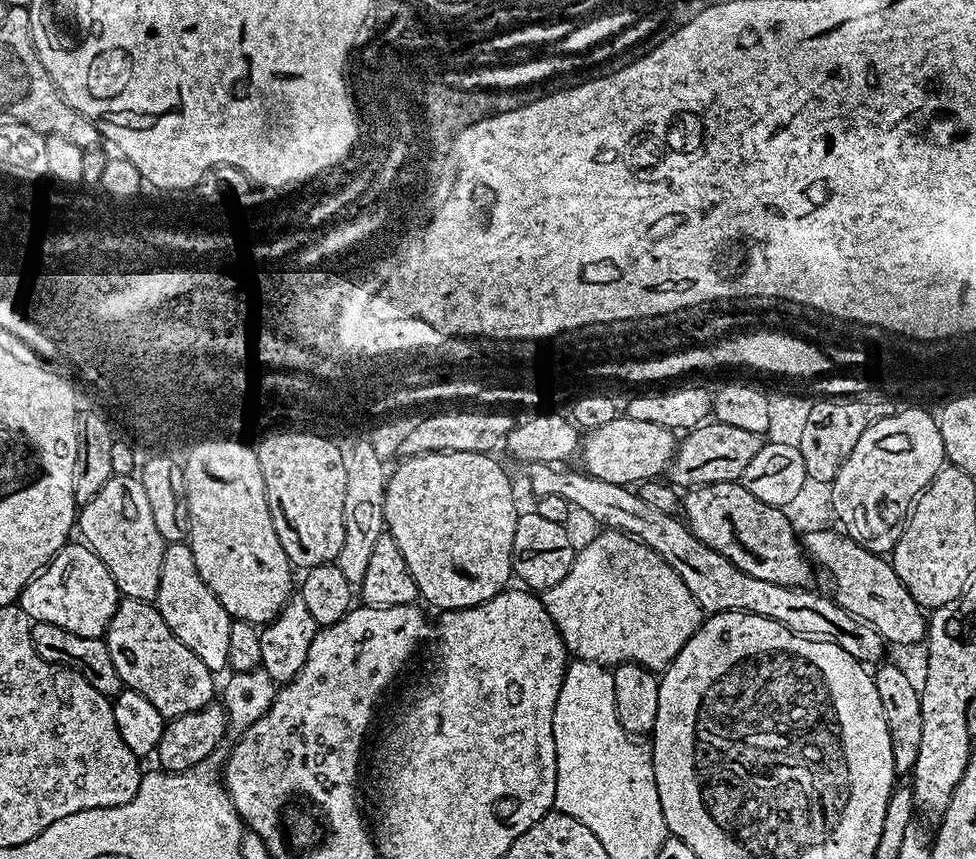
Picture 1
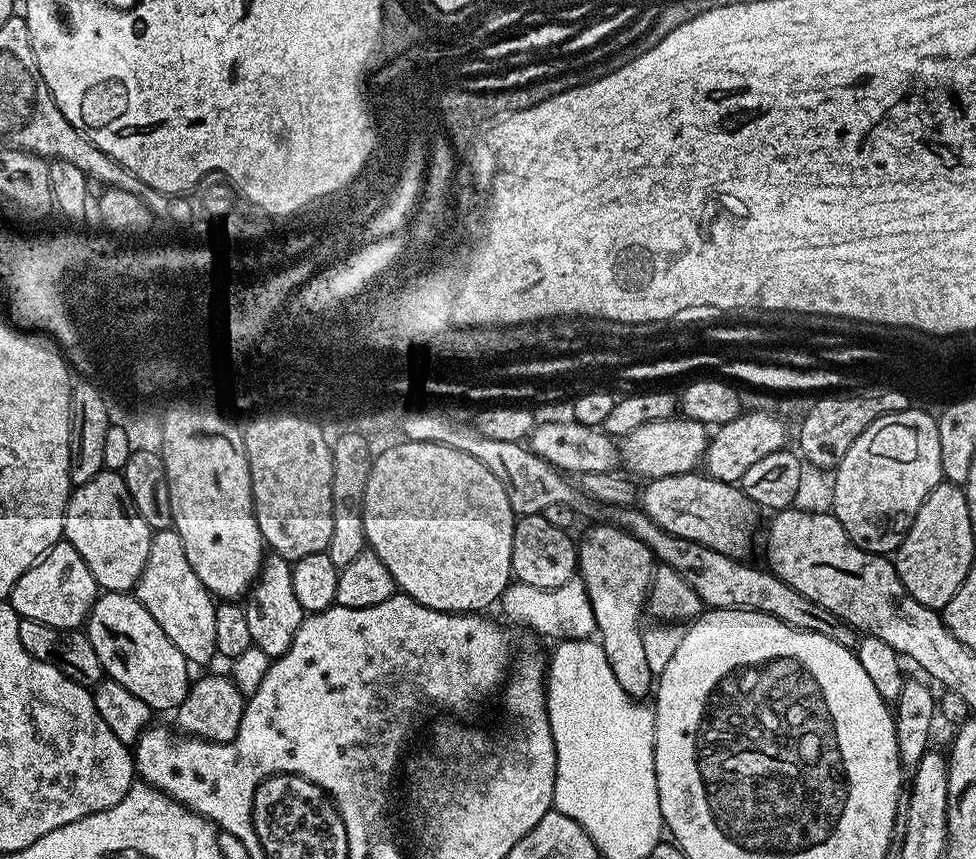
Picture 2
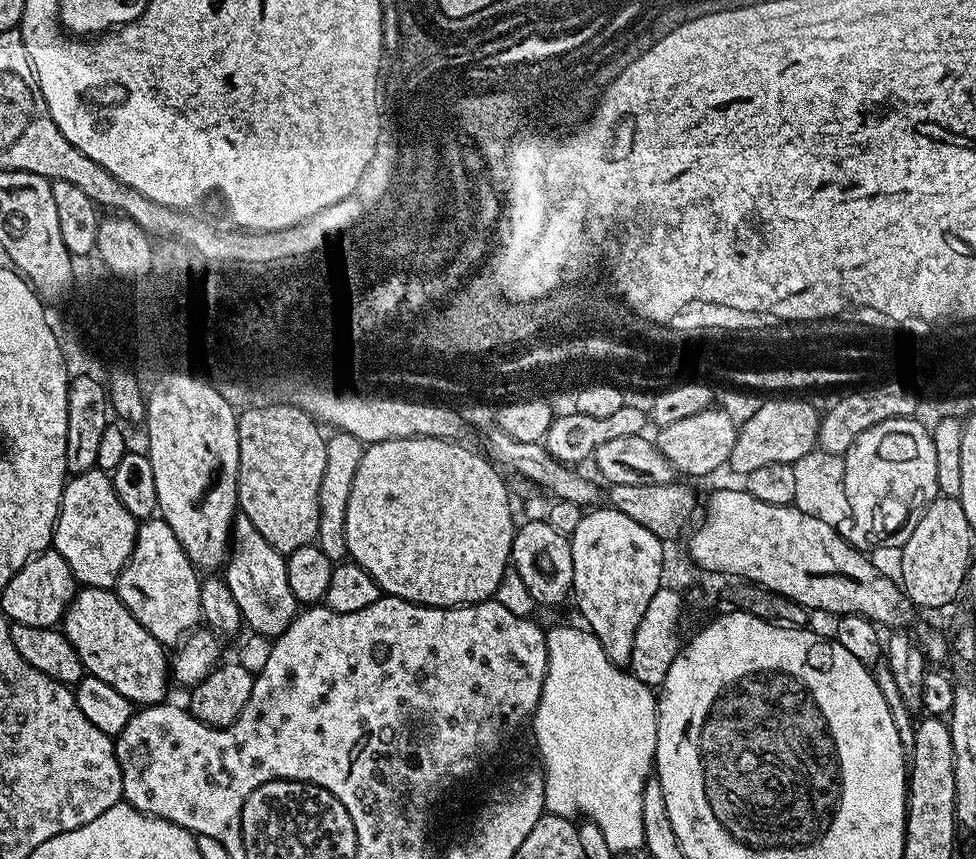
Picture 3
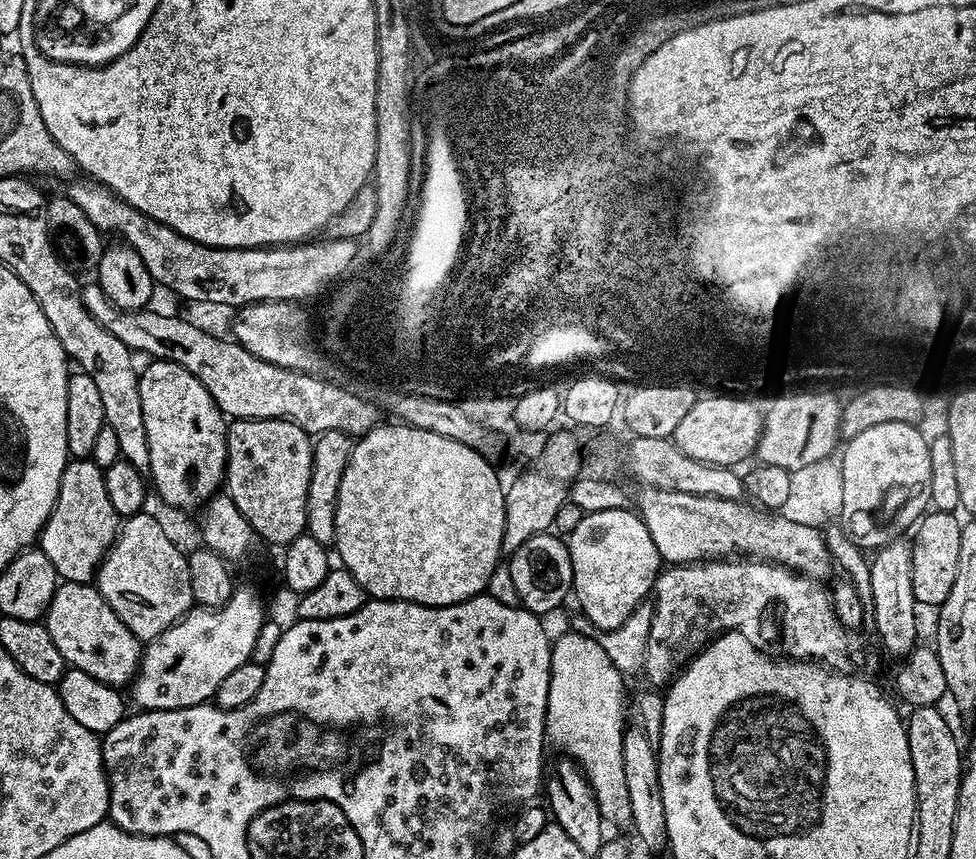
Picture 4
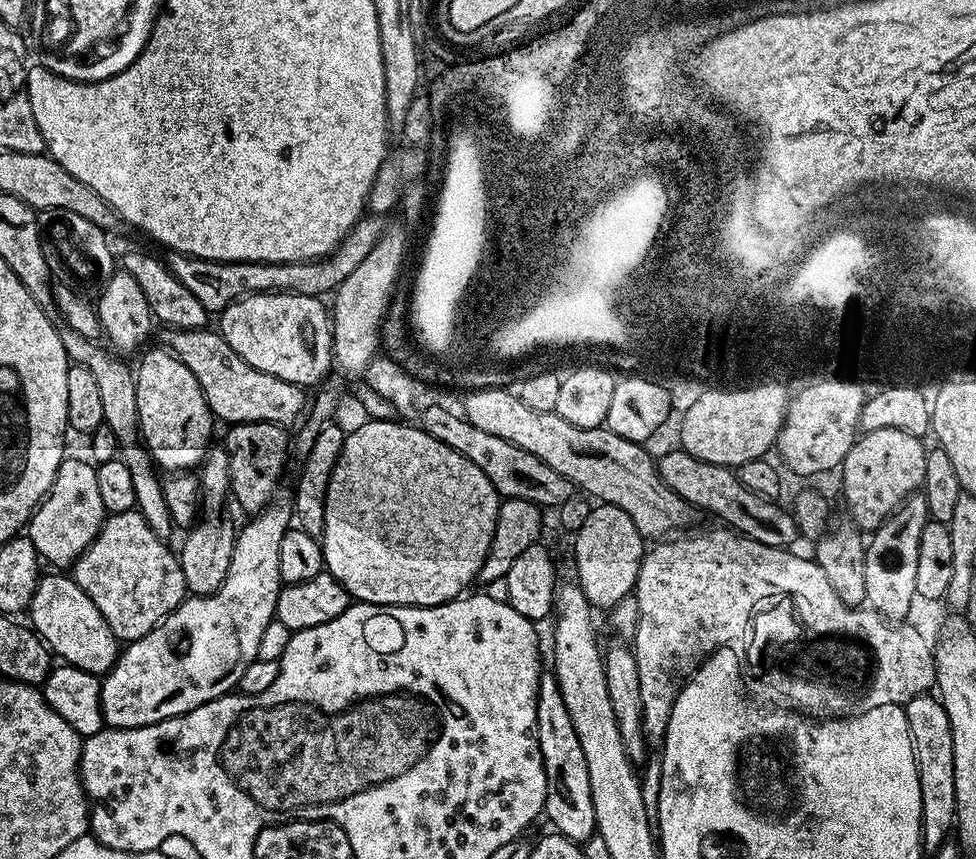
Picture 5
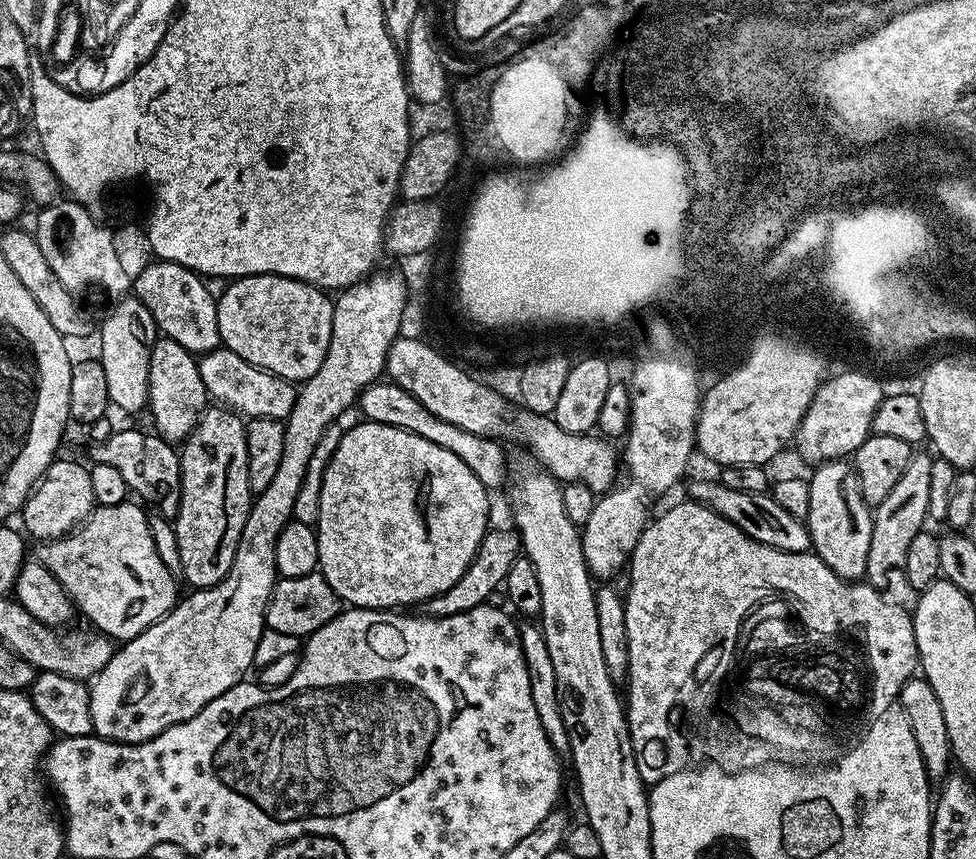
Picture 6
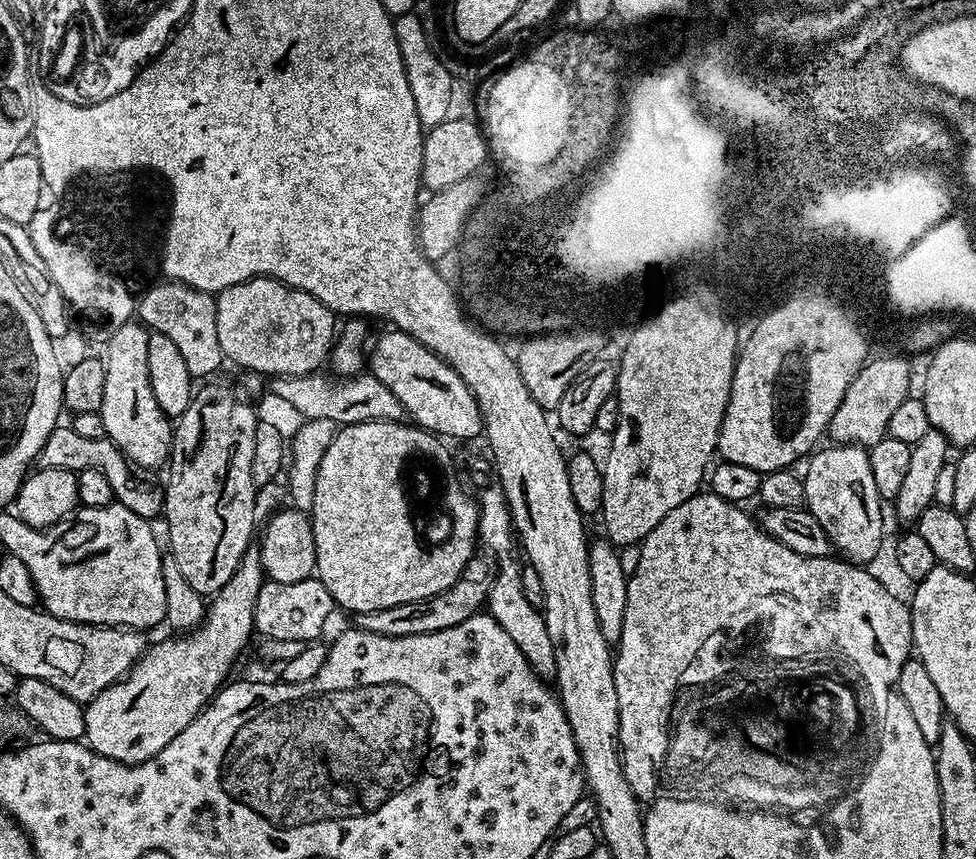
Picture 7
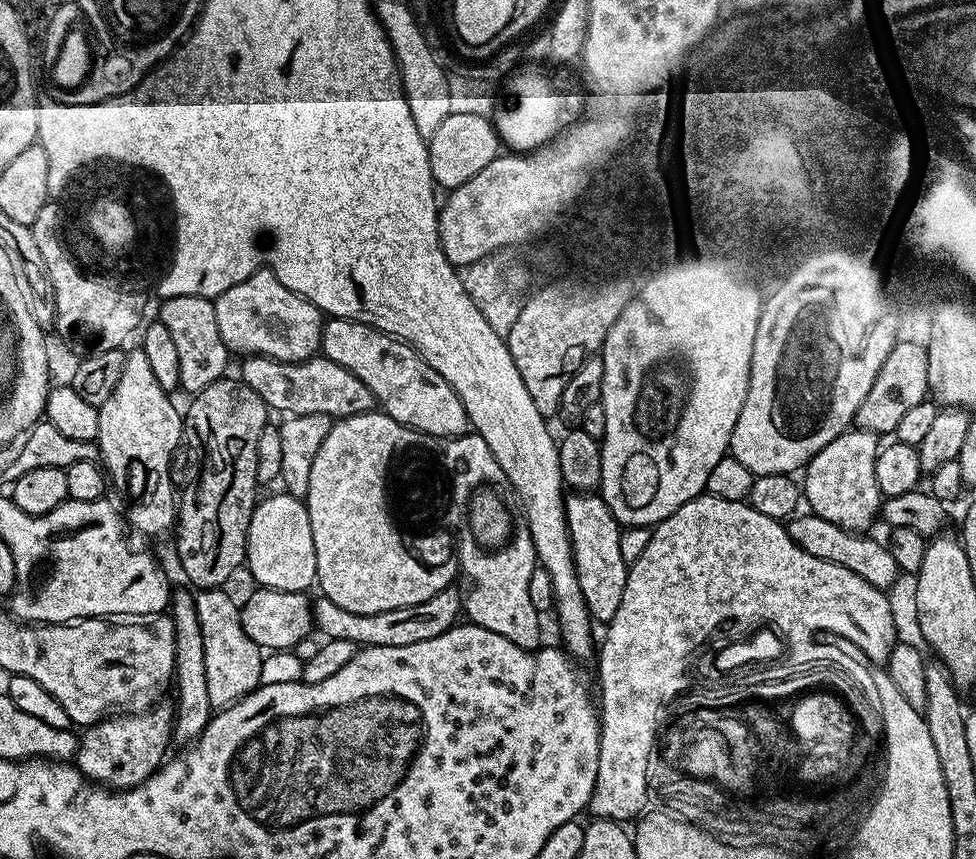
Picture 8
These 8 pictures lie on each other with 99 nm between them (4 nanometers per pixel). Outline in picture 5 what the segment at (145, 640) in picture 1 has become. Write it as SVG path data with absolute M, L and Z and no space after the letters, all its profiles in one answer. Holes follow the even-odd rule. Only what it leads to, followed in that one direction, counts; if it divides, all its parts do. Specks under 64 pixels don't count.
M50 572L50 575L47 573L41 577L29 604L28 620L49 651L65 663L99 676L116 664L120 653L119 640L110 630L101 611L69 575Z

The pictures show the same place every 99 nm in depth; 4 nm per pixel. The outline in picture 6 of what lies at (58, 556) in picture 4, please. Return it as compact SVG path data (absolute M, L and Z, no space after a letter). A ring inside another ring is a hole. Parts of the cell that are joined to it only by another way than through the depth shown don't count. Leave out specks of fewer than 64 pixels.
M57 458L52 465L44 471L39 484L32 490L32 495L24 501L22 517L24 516L23 531L29 537L51 542L69 535L77 526L83 525L92 515L96 499L90 482L90 471L83 468L76 460L63 460Z

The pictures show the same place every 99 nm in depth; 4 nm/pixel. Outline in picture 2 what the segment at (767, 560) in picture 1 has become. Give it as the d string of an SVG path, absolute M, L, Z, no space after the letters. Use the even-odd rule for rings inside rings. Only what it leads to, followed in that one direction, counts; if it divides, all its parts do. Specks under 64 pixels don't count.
M696 470L657 476L645 484L648 485L640 496L639 507L655 524L662 526L662 530L739 560L749 557L758 512L752 500L736 484L727 484Z

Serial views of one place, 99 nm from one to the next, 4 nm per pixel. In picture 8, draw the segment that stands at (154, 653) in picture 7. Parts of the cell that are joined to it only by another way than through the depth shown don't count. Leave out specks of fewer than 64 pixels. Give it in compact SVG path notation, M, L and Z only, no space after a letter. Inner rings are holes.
M164 708L157 712L136 712L133 716L111 716L97 720L85 731L88 733L82 736L78 767L89 781L116 790L135 788L152 775L165 759L168 739L171 741L174 736L174 716Z

